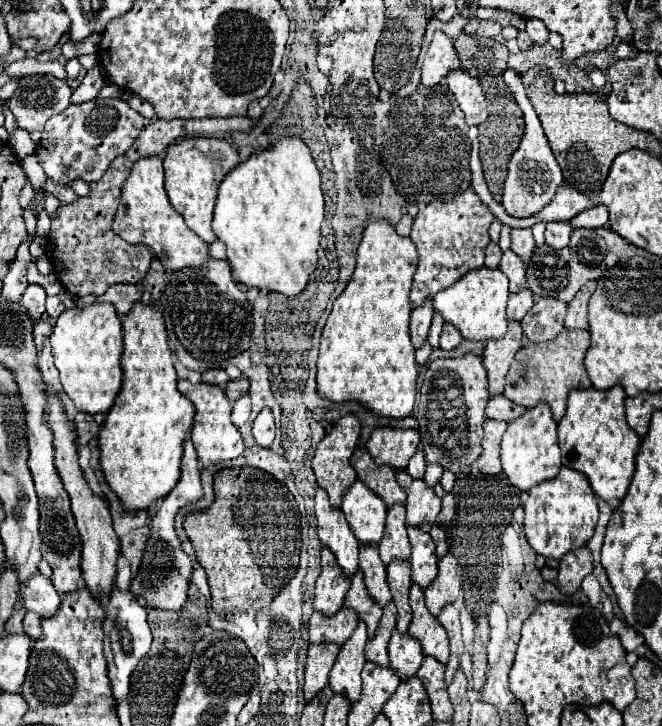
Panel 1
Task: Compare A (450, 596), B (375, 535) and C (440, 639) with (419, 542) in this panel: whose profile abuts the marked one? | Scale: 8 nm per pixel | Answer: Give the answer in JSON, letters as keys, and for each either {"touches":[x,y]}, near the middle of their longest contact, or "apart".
{"A":{"touches":[435,577]},"B":"apart","C":{"touches":[418,586]}}

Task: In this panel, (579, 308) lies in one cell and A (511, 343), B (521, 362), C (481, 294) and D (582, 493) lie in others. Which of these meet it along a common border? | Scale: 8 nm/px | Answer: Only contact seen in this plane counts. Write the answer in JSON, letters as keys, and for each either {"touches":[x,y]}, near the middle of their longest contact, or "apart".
{"A":"apart","B":{"touches":[575,328]},"C":"apart","D":"apart"}

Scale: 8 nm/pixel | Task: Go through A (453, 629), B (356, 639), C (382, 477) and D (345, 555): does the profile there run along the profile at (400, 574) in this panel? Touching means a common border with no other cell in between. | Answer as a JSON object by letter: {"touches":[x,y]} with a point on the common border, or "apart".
{"A":"apart","B":"apart","C":"apart","D":"apart"}

